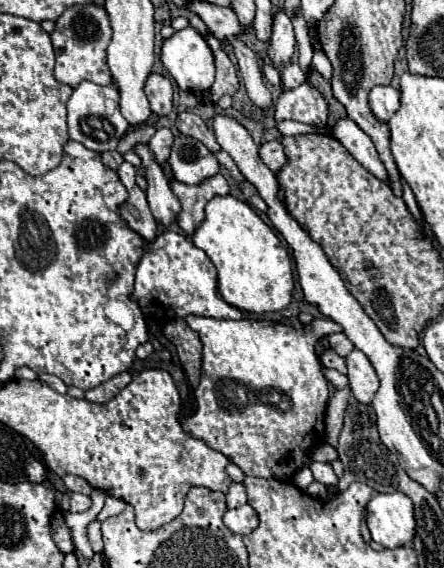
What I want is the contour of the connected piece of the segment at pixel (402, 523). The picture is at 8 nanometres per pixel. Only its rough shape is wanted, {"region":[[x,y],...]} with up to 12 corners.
{"region":[[403,492],[367,504],[371,538],[401,548],[415,538],[413,502]]}

